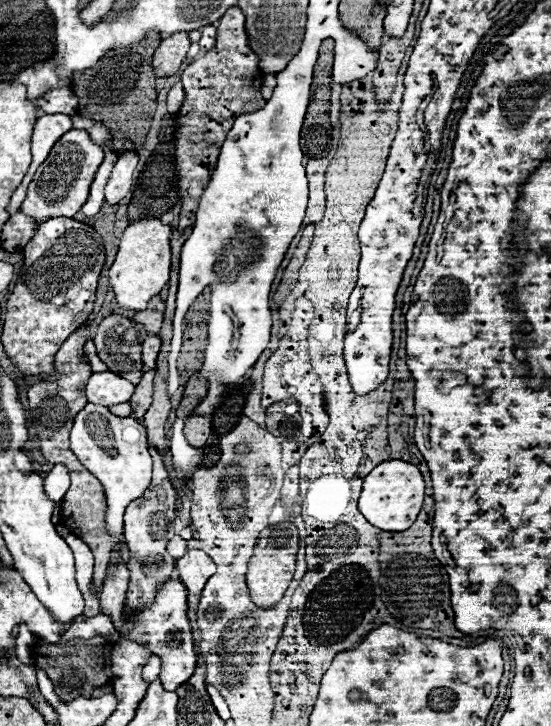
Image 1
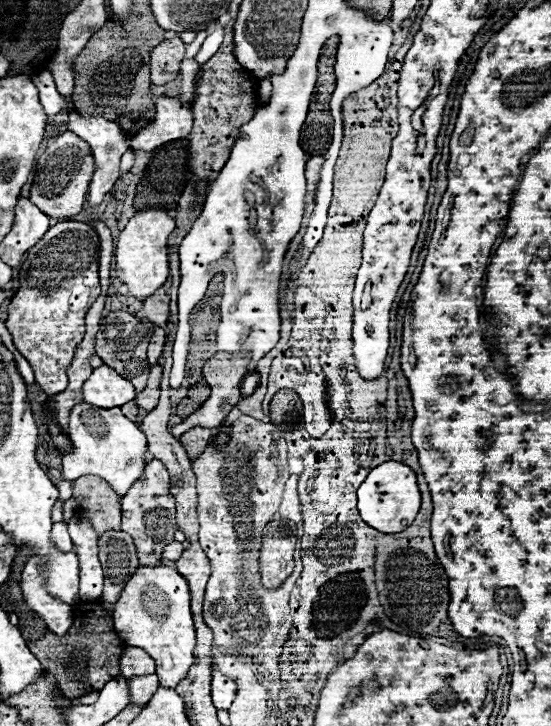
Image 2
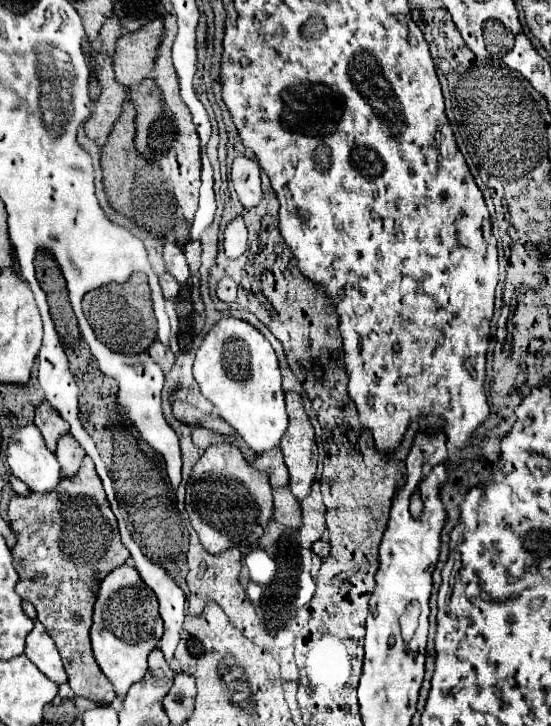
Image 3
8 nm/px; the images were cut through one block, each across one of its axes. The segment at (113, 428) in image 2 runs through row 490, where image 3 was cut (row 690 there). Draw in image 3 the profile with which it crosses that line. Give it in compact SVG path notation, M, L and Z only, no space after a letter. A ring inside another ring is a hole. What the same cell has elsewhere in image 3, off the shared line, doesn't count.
M120 566L112 570L98 588L94 604L94 624L90 630L94 658L106 678L112 682L118 696L124 696L130 684L142 680L146 674L148 652L156 648L162 638L164 622L158 612L154 592L144 584L134 566Z

